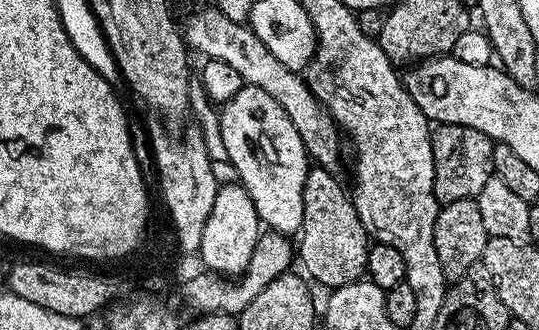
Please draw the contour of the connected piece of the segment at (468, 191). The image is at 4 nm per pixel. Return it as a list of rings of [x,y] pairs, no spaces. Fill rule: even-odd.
[[[442,125],[432,132],[433,147],[433,191],[440,206],[453,203],[457,199],[478,198],[481,187],[493,176],[491,164],[495,145],[492,140],[474,130],[461,125]]]

